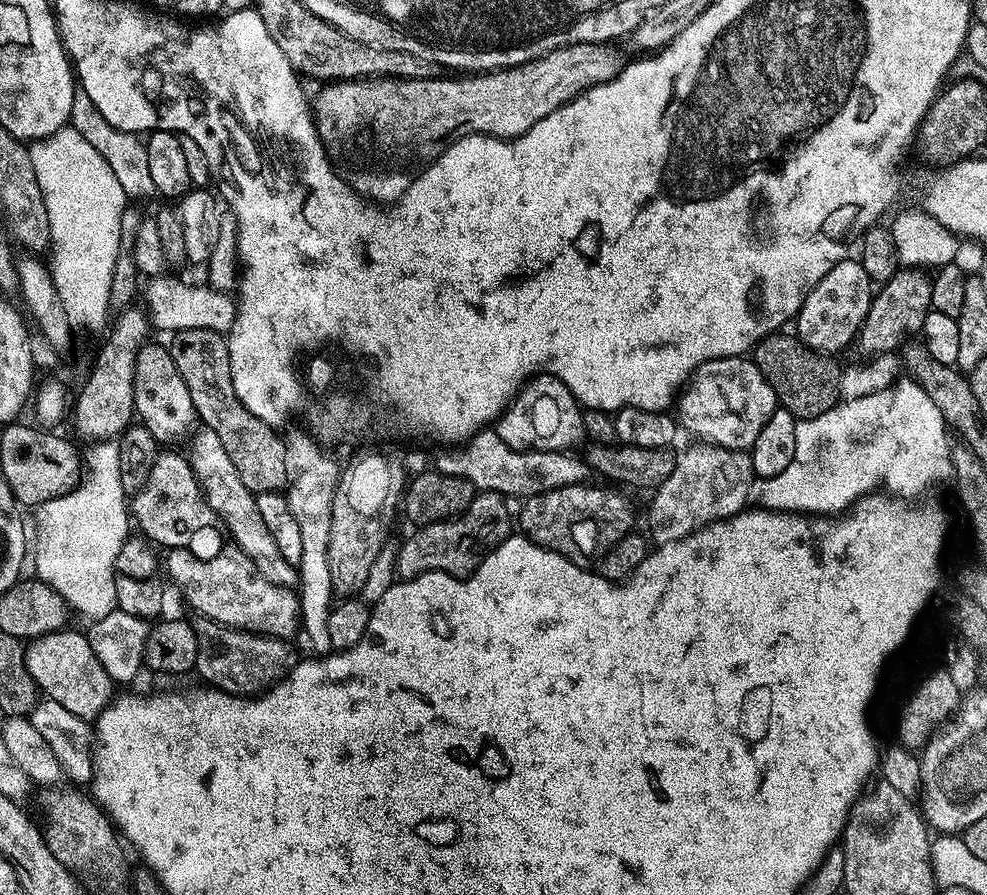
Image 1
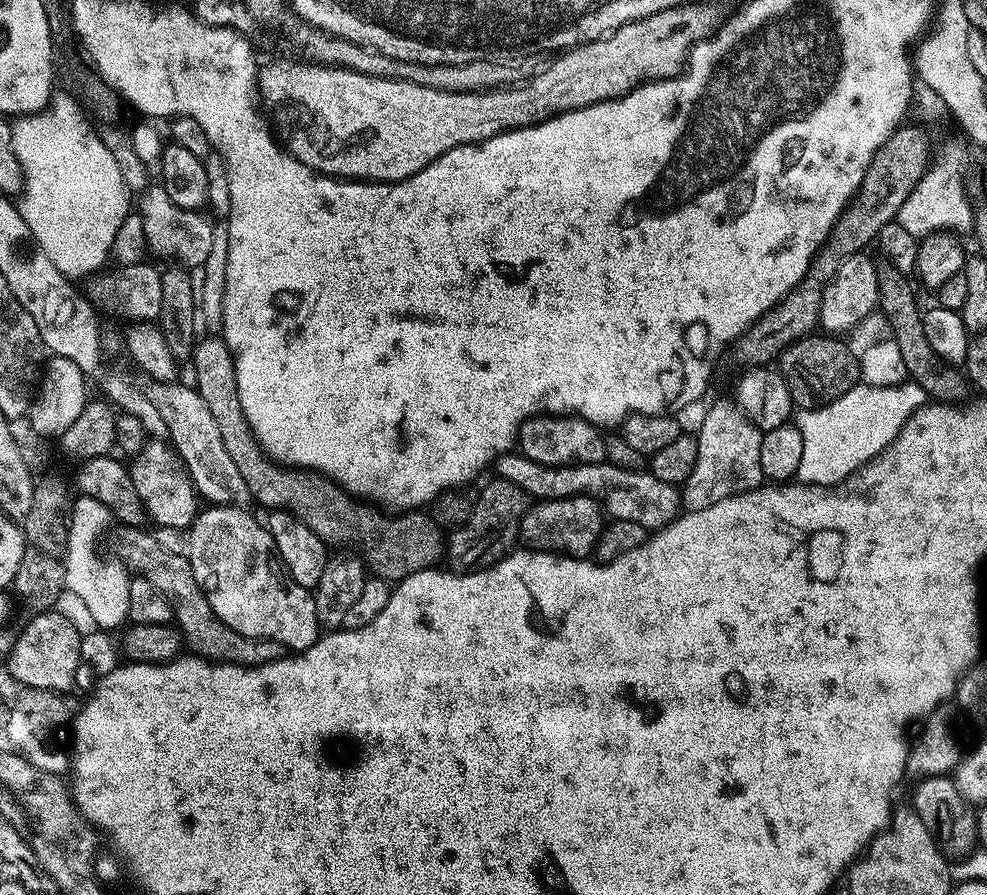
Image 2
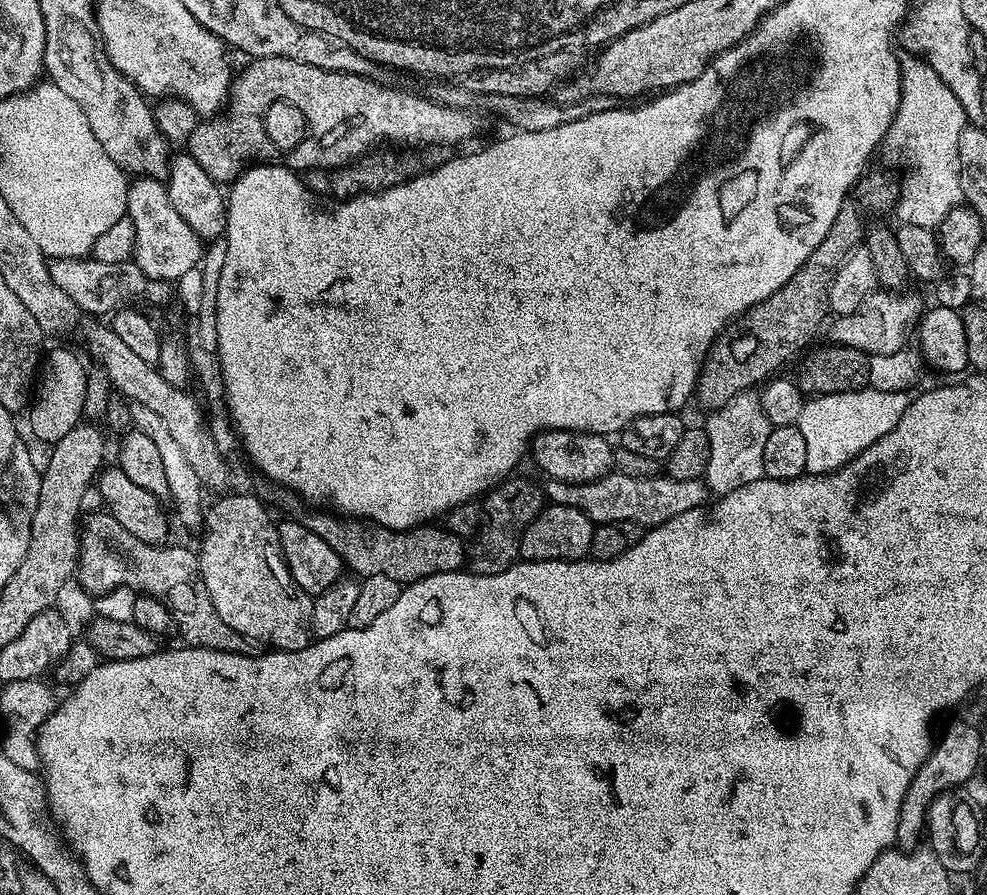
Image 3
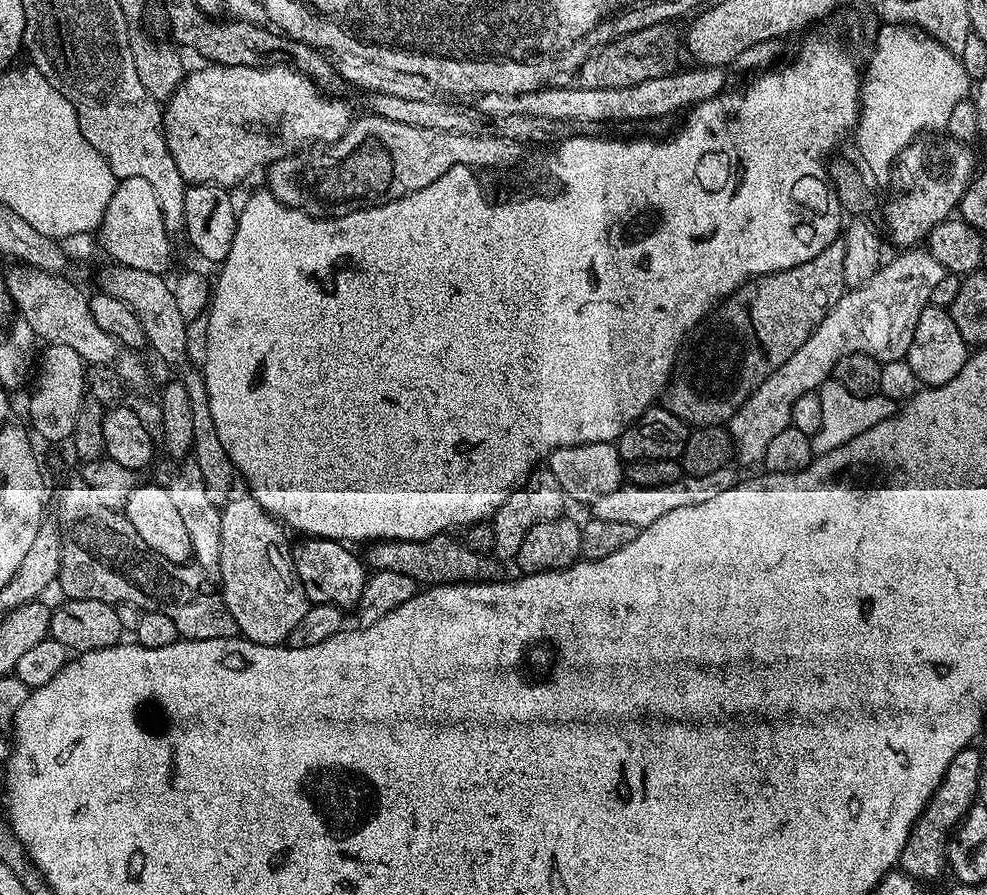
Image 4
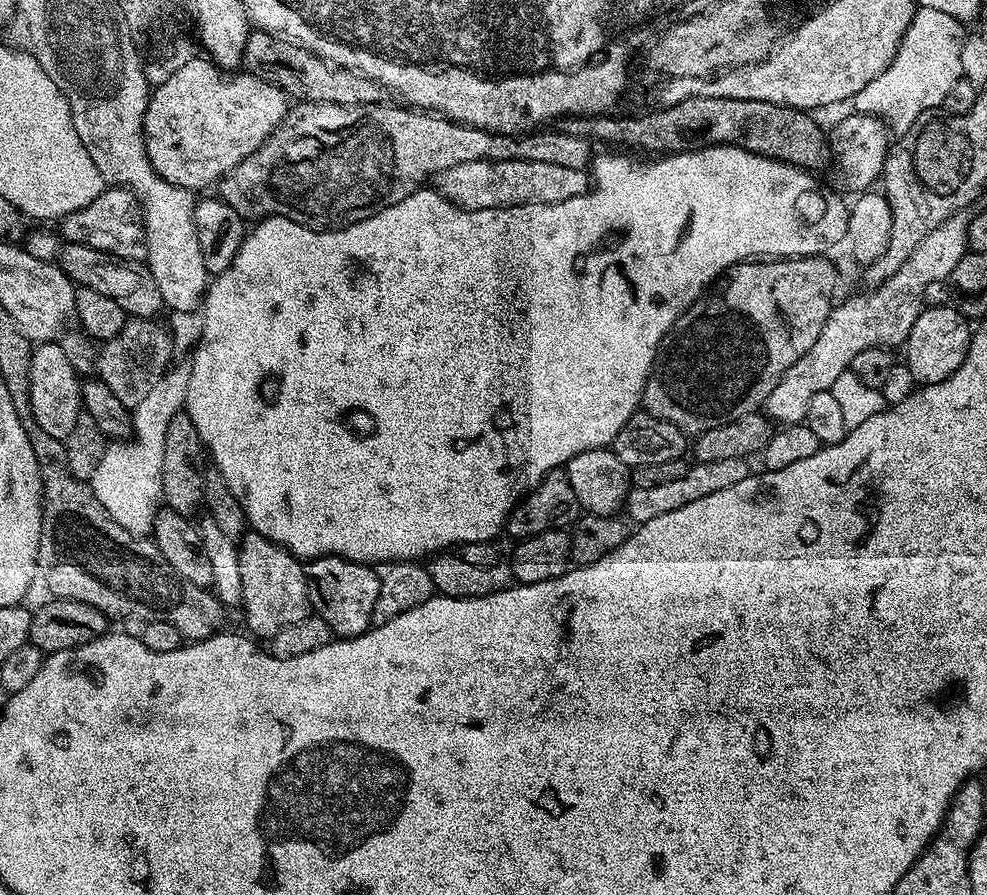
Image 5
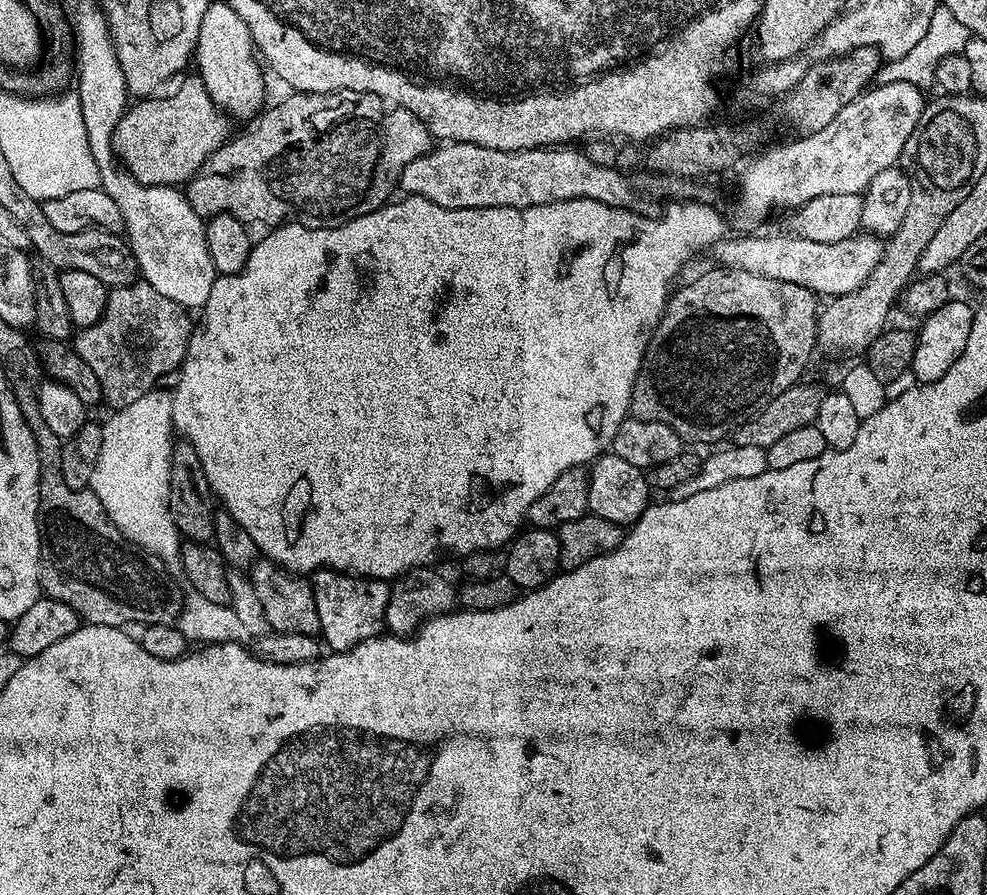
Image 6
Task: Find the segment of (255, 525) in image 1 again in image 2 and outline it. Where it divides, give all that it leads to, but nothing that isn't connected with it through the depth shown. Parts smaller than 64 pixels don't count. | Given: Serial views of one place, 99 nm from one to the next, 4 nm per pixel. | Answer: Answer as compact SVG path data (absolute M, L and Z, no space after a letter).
M181 382L169 386L152 386L147 389L150 402L158 406L158 414L162 414L162 422L168 427L168 440L176 449L177 456L184 464L188 477L192 479L197 493L208 499L212 506L244 506L250 497L246 490L246 482L242 482L242 474L238 474L238 466L234 466L230 454L226 454L226 445L218 430L218 422L210 415L206 402L196 393L195 387L188 388Z

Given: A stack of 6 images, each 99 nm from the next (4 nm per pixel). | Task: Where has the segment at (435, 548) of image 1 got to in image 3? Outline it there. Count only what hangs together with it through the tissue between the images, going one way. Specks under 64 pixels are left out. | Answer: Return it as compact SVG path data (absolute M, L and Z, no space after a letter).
M509 478L496 485L482 500L482 519L478 541L480 545L476 553L469 555L467 567L478 576L489 576L504 572L510 565L517 563L520 556L520 543L526 526L530 526L537 514L546 507L546 497L543 487L538 483L531 484L528 480Z

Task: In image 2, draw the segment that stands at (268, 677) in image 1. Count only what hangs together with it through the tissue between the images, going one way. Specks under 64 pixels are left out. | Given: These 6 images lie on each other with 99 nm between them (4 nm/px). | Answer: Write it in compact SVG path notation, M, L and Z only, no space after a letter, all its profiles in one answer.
M128 526L123 529L120 536L119 559L133 573L144 576L170 602L175 627L182 633L182 640L188 644L195 655L218 664L240 664L243 666L257 666L268 664L271 660L282 660L286 655L283 644L273 640L252 640L249 636L238 634L226 626L214 614L206 594L200 589L200 583L194 578L194 570L190 566L187 555L171 552L162 541L148 532L143 532L143 527Z

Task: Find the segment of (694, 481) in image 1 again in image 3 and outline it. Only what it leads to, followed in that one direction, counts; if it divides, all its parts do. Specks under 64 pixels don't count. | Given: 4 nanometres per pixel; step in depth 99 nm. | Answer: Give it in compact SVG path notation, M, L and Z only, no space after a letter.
M755 391L740 392L726 406L715 409L706 423L708 434L708 464L704 468L703 479L709 493L717 497L730 494L739 488L750 486L750 482L758 482L765 479L764 467L762 466L762 453L766 450L766 438L772 432L773 425L768 422L768 415L764 413L764 407L760 404L760 397Z

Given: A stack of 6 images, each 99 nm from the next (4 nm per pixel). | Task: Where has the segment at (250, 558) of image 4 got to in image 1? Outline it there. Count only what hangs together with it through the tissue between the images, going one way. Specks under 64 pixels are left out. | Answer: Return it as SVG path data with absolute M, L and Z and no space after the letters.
M191 547L173 548L167 553L167 579L184 587L184 594L199 615L216 620L227 628L255 632L261 636L292 638L302 628L300 597L292 588L270 582L261 574L249 556L231 550L225 556L212 556L203 560L192 553Z

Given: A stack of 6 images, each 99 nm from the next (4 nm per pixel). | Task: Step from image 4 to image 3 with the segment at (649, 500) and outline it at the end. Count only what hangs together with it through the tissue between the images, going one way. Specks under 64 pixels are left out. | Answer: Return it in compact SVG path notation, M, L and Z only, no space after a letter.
M615 470L594 482L582 482L581 484L548 480L543 485L543 490L545 497L551 503L574 506L574 510L582 510L592 519L593 525L606 522L638 522L645 526L665 524L670 518L686 510L705 507L710 496L703 479L676 480L667 474L650 478L630 478Z

